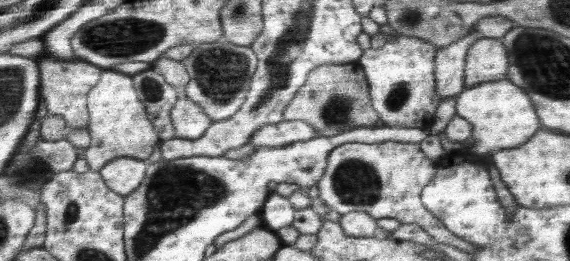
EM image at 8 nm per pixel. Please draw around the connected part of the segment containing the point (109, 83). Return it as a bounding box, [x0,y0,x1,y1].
[82,71,162,171]

